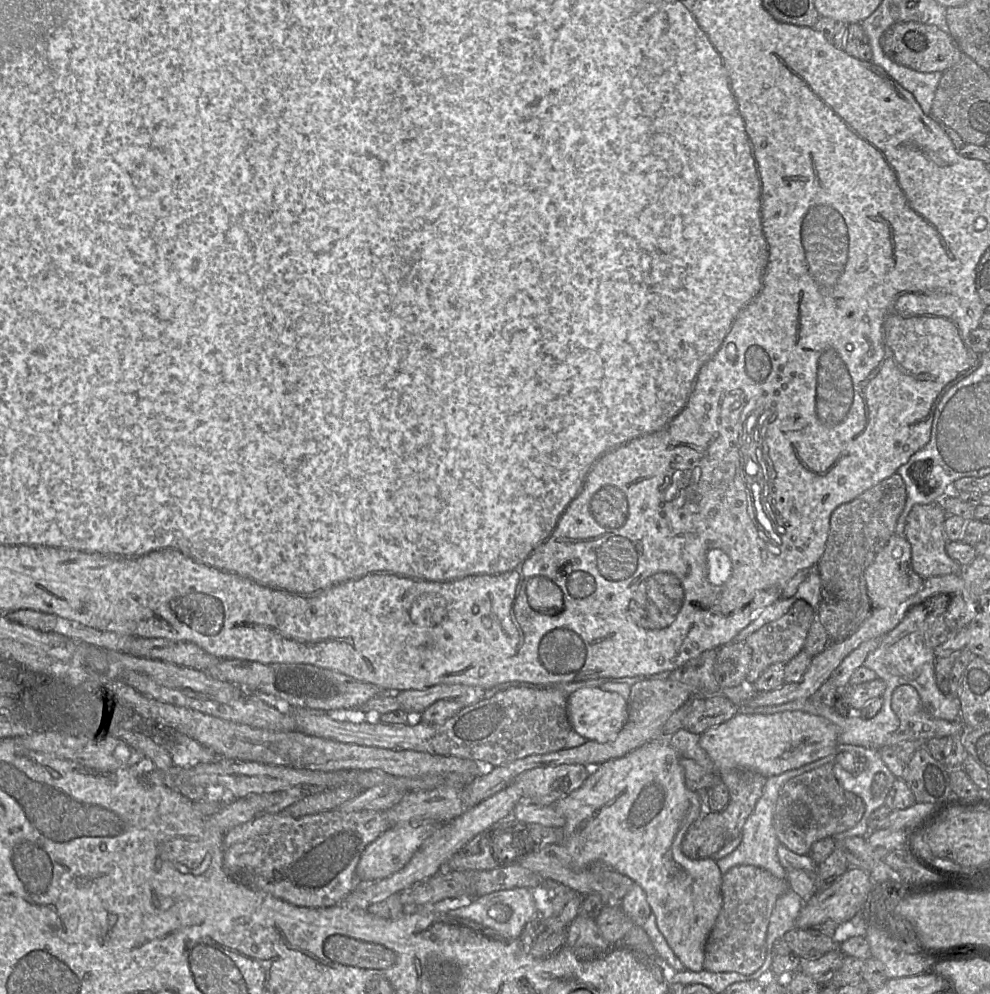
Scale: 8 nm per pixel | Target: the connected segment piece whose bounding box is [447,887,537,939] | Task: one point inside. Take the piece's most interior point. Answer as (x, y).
(504, 913)

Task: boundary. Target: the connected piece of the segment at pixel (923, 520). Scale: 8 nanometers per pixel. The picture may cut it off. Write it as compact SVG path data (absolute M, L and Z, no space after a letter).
M941 502L914 505L906 518L905 538L911 546L911 562L913 570L924 580L961 572L961 565L946 552L948 539L944 522L946 512Z

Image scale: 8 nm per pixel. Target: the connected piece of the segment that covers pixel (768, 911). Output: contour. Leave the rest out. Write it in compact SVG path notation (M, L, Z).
M738 865L722 876L722 908L704 948L705 970L737 972L749 975L757 971L766 958L766 936L776 901L789 890L787 878L780 879L765 869Z

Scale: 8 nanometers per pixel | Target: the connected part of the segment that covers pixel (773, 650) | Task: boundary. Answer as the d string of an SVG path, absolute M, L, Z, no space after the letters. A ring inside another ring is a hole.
M803 600L796 601L779 619L762 626L749 635L745 642L752 649L752 659L746 681L754 684L770 665L788 663L803 648L811 624L815 620L815 609Z

